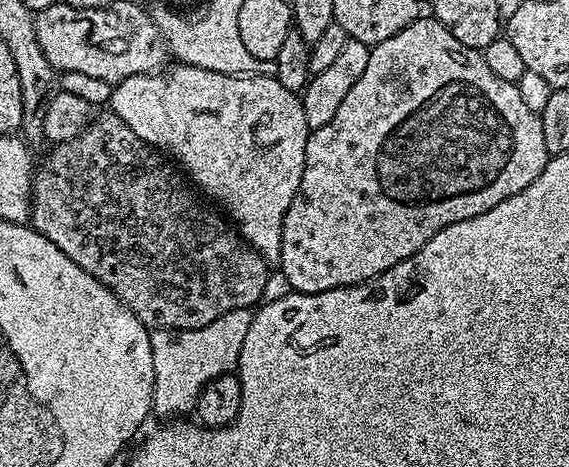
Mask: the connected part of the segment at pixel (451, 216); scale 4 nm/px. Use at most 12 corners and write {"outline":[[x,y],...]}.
{"outline":[[419,17],[310,132],[280,269],[374,279],[528,189],[542,116]]}

